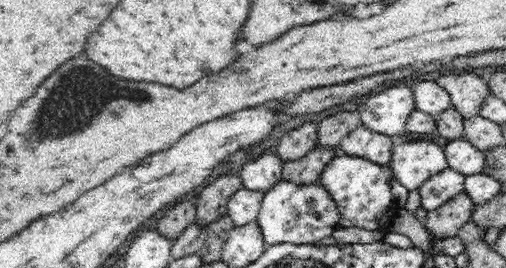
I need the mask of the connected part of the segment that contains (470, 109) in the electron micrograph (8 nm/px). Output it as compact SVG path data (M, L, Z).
M460 72L460 75L442 75L436 82L449 93L452 107L465 119L480 116L482 104L490 95L489 85L482 76Z

